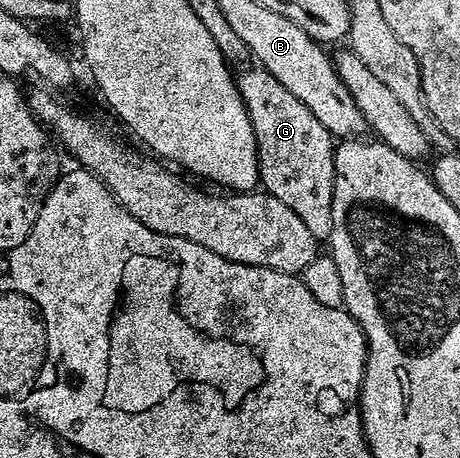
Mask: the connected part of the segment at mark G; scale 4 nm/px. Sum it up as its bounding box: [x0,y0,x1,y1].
[238,67,336,242]

